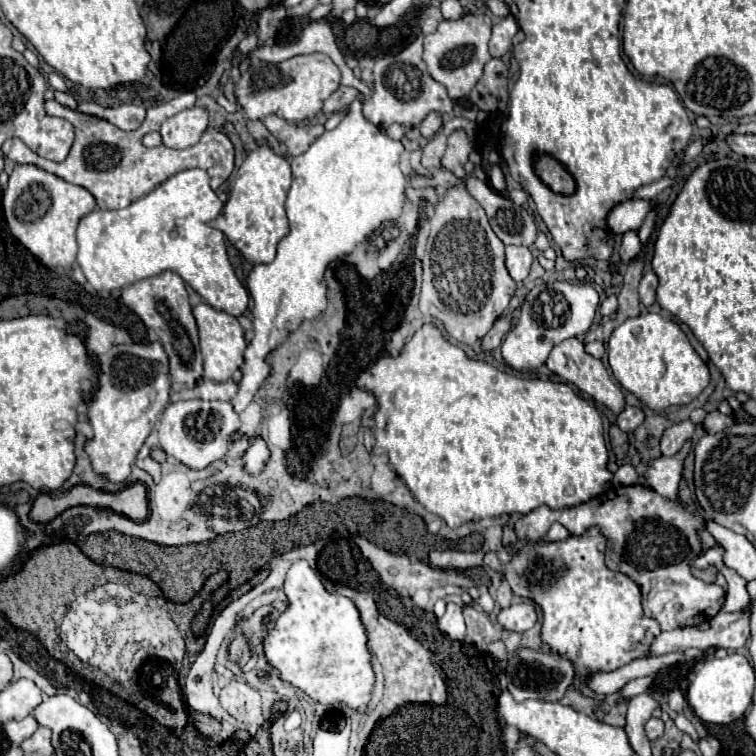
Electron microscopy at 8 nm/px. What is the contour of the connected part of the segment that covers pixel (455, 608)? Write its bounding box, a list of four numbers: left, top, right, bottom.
[439,603,465,641]

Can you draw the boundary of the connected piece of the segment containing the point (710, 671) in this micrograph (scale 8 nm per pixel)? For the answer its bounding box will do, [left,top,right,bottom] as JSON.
[687,653,755,723]

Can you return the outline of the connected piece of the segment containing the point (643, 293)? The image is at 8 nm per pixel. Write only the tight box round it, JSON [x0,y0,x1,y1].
[639,271,659,307]

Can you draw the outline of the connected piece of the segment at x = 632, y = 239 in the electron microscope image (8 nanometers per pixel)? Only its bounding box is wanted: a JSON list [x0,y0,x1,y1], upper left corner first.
[619,231,641,263]

